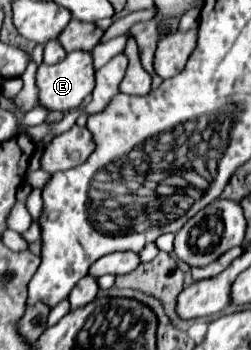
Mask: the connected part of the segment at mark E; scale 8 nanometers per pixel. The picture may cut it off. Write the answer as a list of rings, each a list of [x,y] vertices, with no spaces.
[[[70,52],[62,62],[54,66],[40,66],[36,72],[36,88],[38,88],[38,102],[48,110],[68,112],[82,104],[82,100],[94,88],[94,68],[90,52]]]

